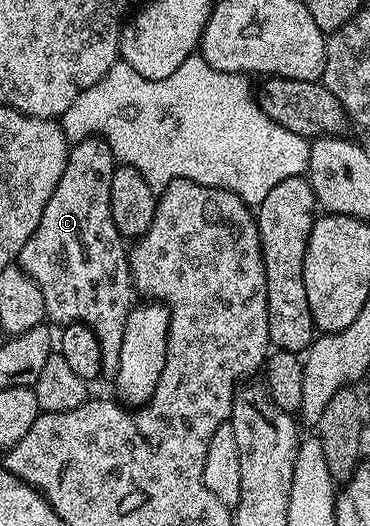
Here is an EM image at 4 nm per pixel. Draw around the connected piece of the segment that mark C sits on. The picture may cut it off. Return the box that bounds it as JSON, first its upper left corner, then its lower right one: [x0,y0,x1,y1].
[17,137,133,377]

